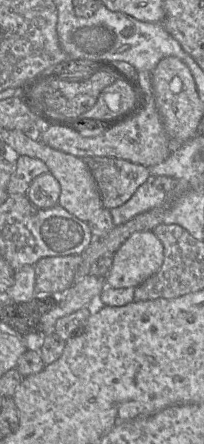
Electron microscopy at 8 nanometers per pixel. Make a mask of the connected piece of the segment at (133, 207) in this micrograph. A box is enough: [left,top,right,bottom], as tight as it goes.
[109,176,166,226]

